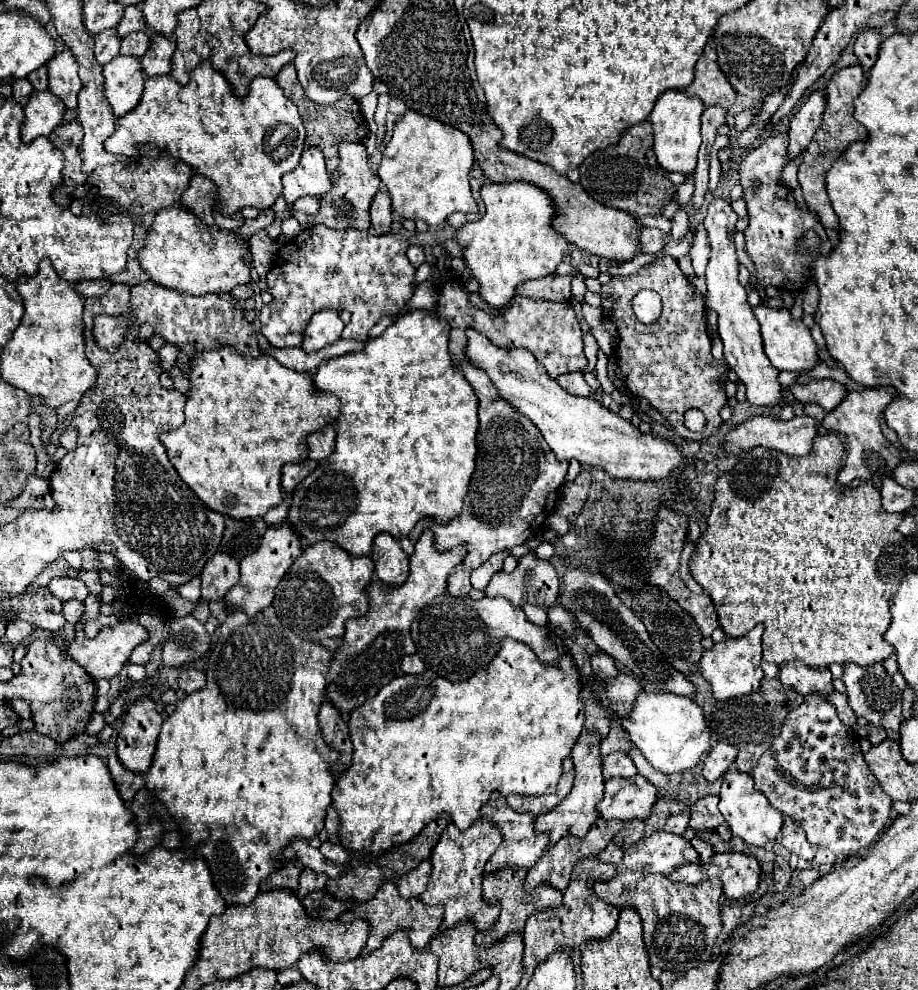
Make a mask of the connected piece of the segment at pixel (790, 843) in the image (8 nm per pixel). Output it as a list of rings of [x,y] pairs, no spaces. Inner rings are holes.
[[[784,816],[784,826],[782,826],[782,846],[784,846],[788,852],[798,854],[800,858],[808,858],[808,860],[814,858],[812,846],[808,844],[804,830],[802,830],[794,820],[788,820],[788,816]]]

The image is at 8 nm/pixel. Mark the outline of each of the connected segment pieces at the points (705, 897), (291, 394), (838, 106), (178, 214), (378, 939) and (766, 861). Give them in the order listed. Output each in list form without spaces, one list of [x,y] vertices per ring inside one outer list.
[[[620,868],[610,882],[596,882],[594,892],[600,900],[616,908],[634,908],[644,926],[644,942],[650,956],[650,966],[672,974],[686,974],[704,962],[710,962],[712,948],[722,932],[720,922],[720,896],[722,884],[716,878],[708,878],[700,884],[672,882],[660,874],[630,872]]]
[[[232,346],[196,354],[186,372],[190,390],[186,394],[186,420],[180,428],[160,434],[168,458],[184,484],[214,512],[236,520],[262,518],[270,508],[282,504],[280,470],[288,462],[302,462],[308,456],[308,434],[338,418],[338,398],[330,392],[314,392],[312,376],[288,370],[272,356],[246,358]]]
[[[860,64],[856,66],[848,66],[842,68],[840,72],[836,72],[830,80],[830,84],[826,86],[826,110],[822,116],[822,124],[818,128],[818,132],[814,134],[812,142],[808,144],[808,148],[802,152],[802,164],[798,168],[798,182],[804,194],[804,200],[808,204],[810,212],[816,212],[822,226],[824,228],[838,228],[838,216],[832,210],[832,204],[826,196],[826,186],[824,186],[824,176],[828,172],[828,168],[832,166],[832,162],[846,150],[848,144],[856,142],[856,140],[866,140],[868,132],[856,132],[856,120],[854,120],[854,100],[856,96],[862,92],[862,88],[866,86],[866,76]]]
[[[176,204],[156,212],[146,244],[138,250],[138,262],[154,284],[182,294],[204,296],[230,292],[238,284],[250,284],[250,268],[244,262],[246,252],[246,240],[238,240],[230,230],[206,226],[192,212]]]
[[[386,882],[386,884],[376,892],[376,896],[370,898],[368,902],[356,904],[354,910],[352,910],[352,914],[354,914],[356,918],[366,920],[366,922],[370,924],[368,942],[366,942],[366,946],[364,946],[362,952],[360,952],[362,958],[368,956],[372,950],[380,948],[382,942],[384,942],[388,936],[392,936],[394,932],[398,932],[398,930],[408,930],[408,932],[410,932],[408,938],[410,938],[412,948],[414,948],[414,950],[422,950],[422,948],[428,946],[428,942],[432,940],[434,932],[436,932],[438,926],[442,924],[442,908],[438,908],[438,906],[432,906],[432,908],[430,908],[430,906],[422,906],[422,902],[420,902],[418,898],[412,898],[412,900],[408,900],[408,902],[402,900],[400,894],[398,894],[398,890],[396,890],[396,884],[392,884],[392,882]]]
[[[768,842],[764,847],[748,847],[745,853],[755,856],[759,861],[764,873],[772,873],[774,869],[775,853],[773,851],[774,842]]]

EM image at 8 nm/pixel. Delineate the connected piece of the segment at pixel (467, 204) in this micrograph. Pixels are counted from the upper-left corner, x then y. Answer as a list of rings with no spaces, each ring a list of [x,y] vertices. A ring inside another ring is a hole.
[[[408,110],[396,122],[394,134],[382,152],[378,176],[392,196],[396,214],[438,226],[454,212],[468,214],[478,210],[468,182],[468,172],[472,166],[474,150],[464,132]]]

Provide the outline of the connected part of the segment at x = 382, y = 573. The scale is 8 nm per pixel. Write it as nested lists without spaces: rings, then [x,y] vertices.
[[[378,534],[372,546],[374,578],[386,586],[400,586],[408,576],[408,554],[390,534]]]

